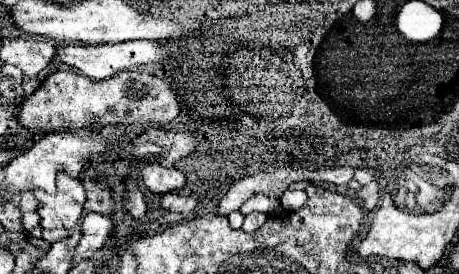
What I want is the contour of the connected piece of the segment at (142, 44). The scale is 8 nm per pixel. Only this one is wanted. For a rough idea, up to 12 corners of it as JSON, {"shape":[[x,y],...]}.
{"shape":[[154,40],[56,46],[56,60],[104,80],[164,60]]}

